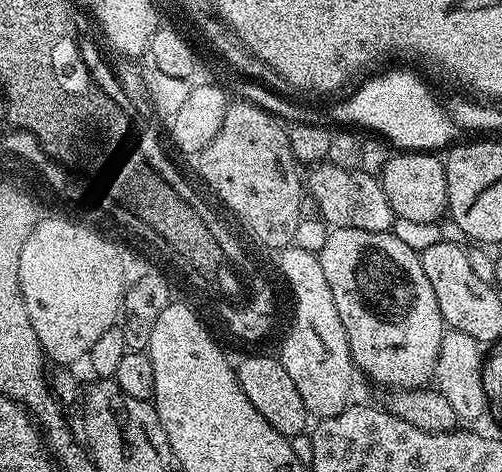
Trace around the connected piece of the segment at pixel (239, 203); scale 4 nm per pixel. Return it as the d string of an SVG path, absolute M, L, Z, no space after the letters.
M237 98L226 107L225 110L225 128L222 128L221 136L218 136L217 141L214 141L213 146L205 152L204 160L202 160L202 167L204 168L205 176L213 182L214 188L217 188L217 191L221 192L221 195L225 196L225 200L229 201L229 204L233 208L237 209L237 212L241 212L245 216L246 220L249 220L250 227L254 228L254 231L257 232L258 236L261 236L261 239L268 241L269 245L271 244L282 244L286 245L286 241L290 237L295 236L295 230L298 229L299 224L302 220L300 214L300 200L303 195L303 176L301 176L297 171L299 171L299 165L297 160L291 154L291 142L289 141L289 128L280 120L279 117L271 115L267 110L263 110L259 106L255 106L251 102Z

